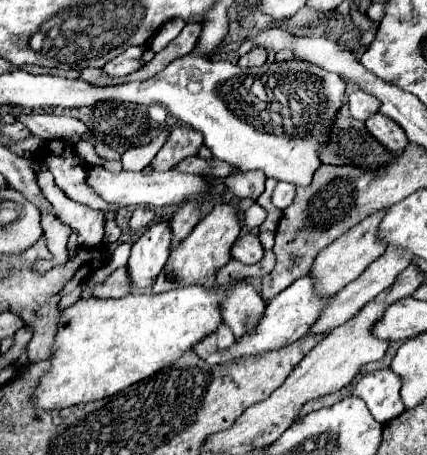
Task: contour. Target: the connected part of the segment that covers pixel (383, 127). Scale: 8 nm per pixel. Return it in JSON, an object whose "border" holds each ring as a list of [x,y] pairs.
{"border":[[[374,114],[374,118],[368,118],[366,120],[366,128],[370,130],[370,134],[374,138],[378,138],[378,142],[382,142],[388,150],[394,150],[394,152],[400,152],[406,144],[408,144],[408,138],[404,134],[404,130],[392,122],[390,118],[382,116],[382,114]]]}

